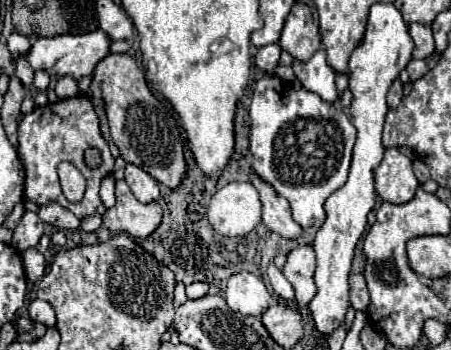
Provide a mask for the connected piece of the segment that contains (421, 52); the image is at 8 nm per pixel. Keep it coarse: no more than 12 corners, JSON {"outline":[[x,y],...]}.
{"outline":[[412,23],[414,59],[434,53],[430,25]]}

